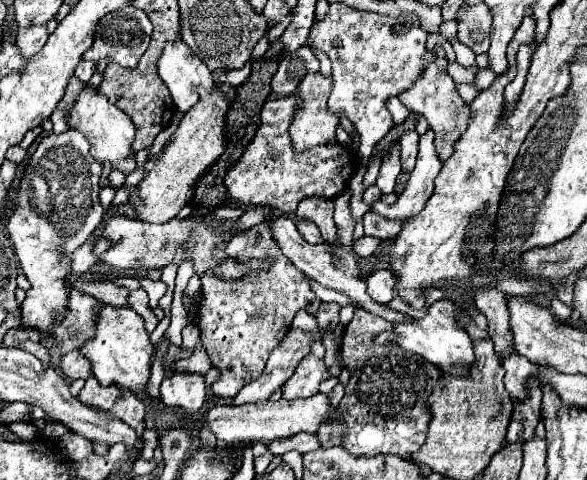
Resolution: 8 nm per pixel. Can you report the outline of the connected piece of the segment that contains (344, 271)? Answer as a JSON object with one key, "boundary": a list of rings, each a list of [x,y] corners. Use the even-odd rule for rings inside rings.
{"boundary":[[[348,190],[342,192],[342,194],[338,194],[336,200],[332,200],[332,202],[334,202],[334,222],[336,222],[336,228],[338,228],[338,234],[336,234],[338,238],[336,238],[334,246],[332,246],[332,244],[326,244],[326,242],[324,242],[324,244],[316,244],[316,246],[304,242],[302,234],[296,230],[294,220],[290,220],[290,218],[276,218],[276,220],[274,220],[274,226],[272,226],[272,236],[276,238],[276,242],[278,242],[278,246],[282,248],[284,256],[288,256],[288,258],[292,260],[292,264],[294,264],[300,272],[304,272],[308,278],[320,282],[324,288],[332,288],[332,290],[336,290],[336,292],[346,294],[346,296],[348,296],[350,300],[354,300],[360,308],[364,308],[364,310],[368,310],[370,314],[380,316],[380,318],[384,318],[384,320],[388,320],[388,322],[398,322],[398,324],[400,324],[400,322],[412,322],[410,316],[392,310],[388,304],[378,304],[378,302],[374,302],[374,300],[366,294],[366,290],[364,290],[364,284],[366,284],[366,282],[364,282],[364,278],[362,278],[360,264],[356,262],[354,252],[352,252],[354,220],[352,220],[352,214],[350,214],[350,204],[348,204],[348,200],[350,200],[350,192],[348,192]]]}

